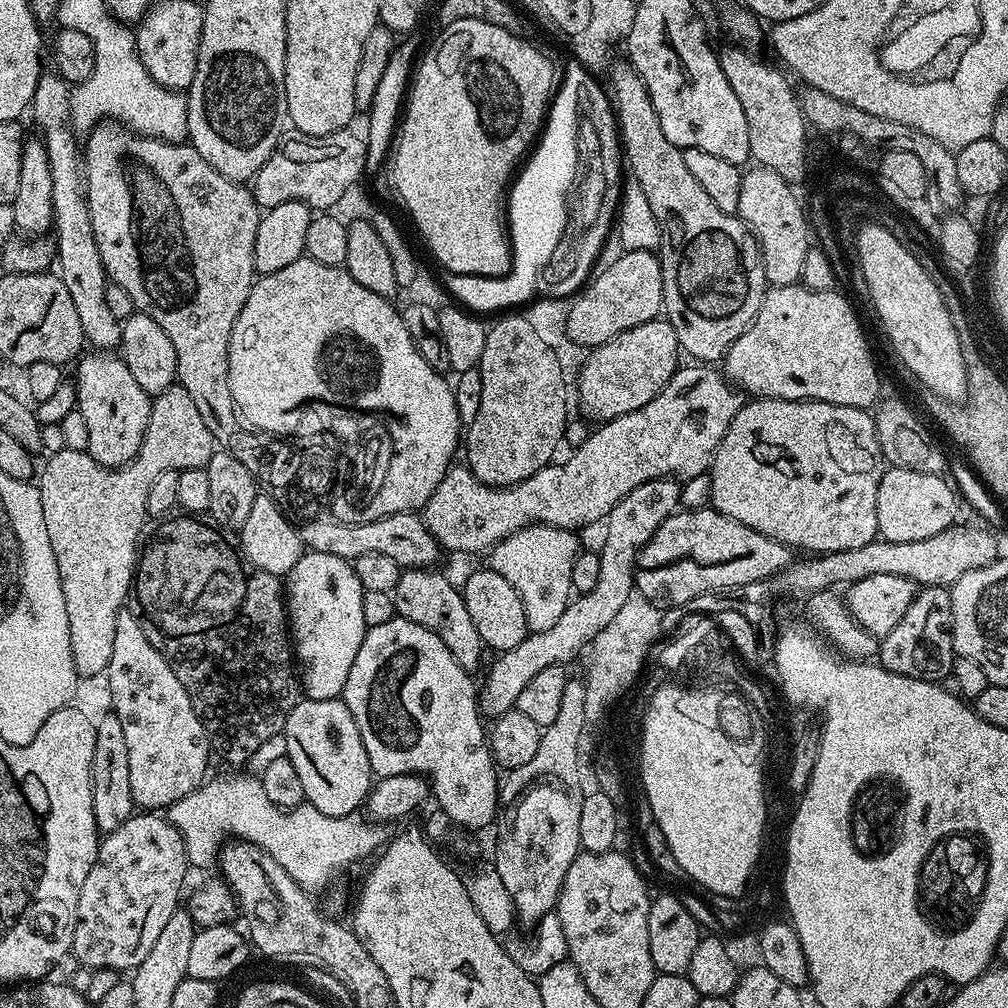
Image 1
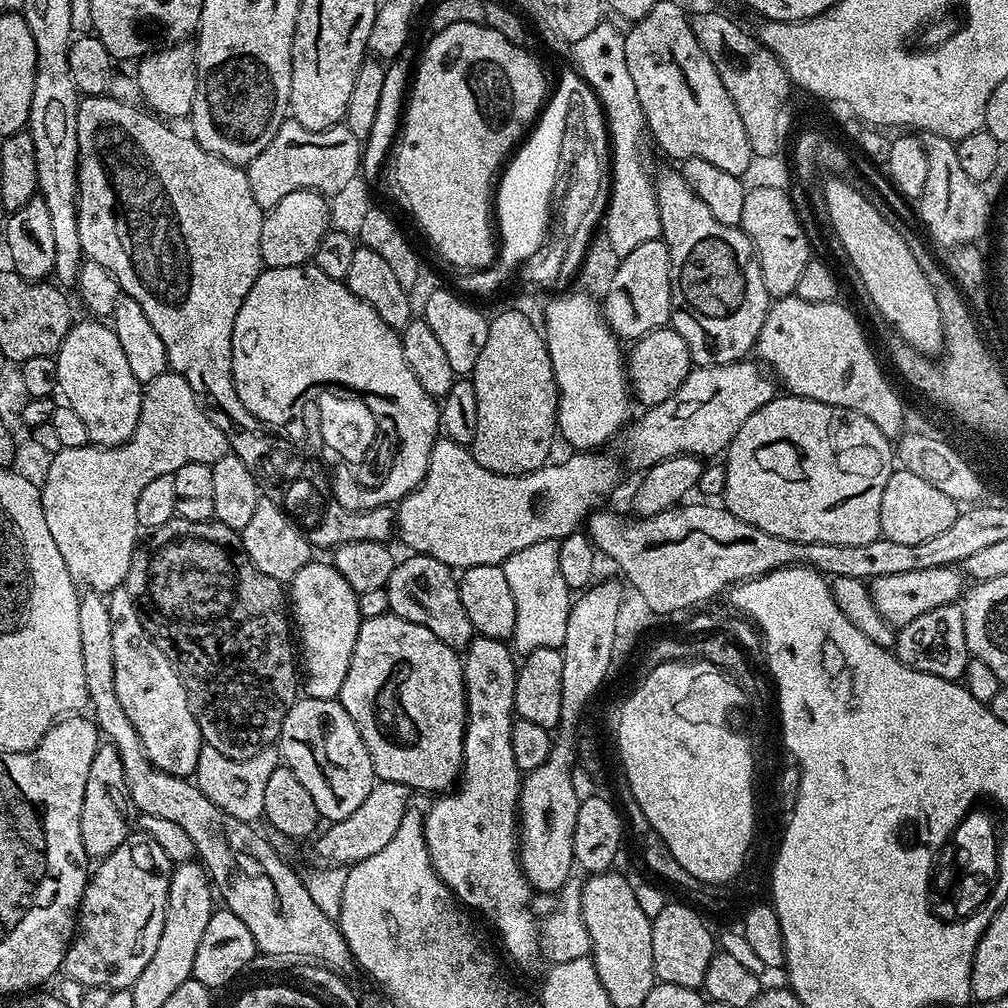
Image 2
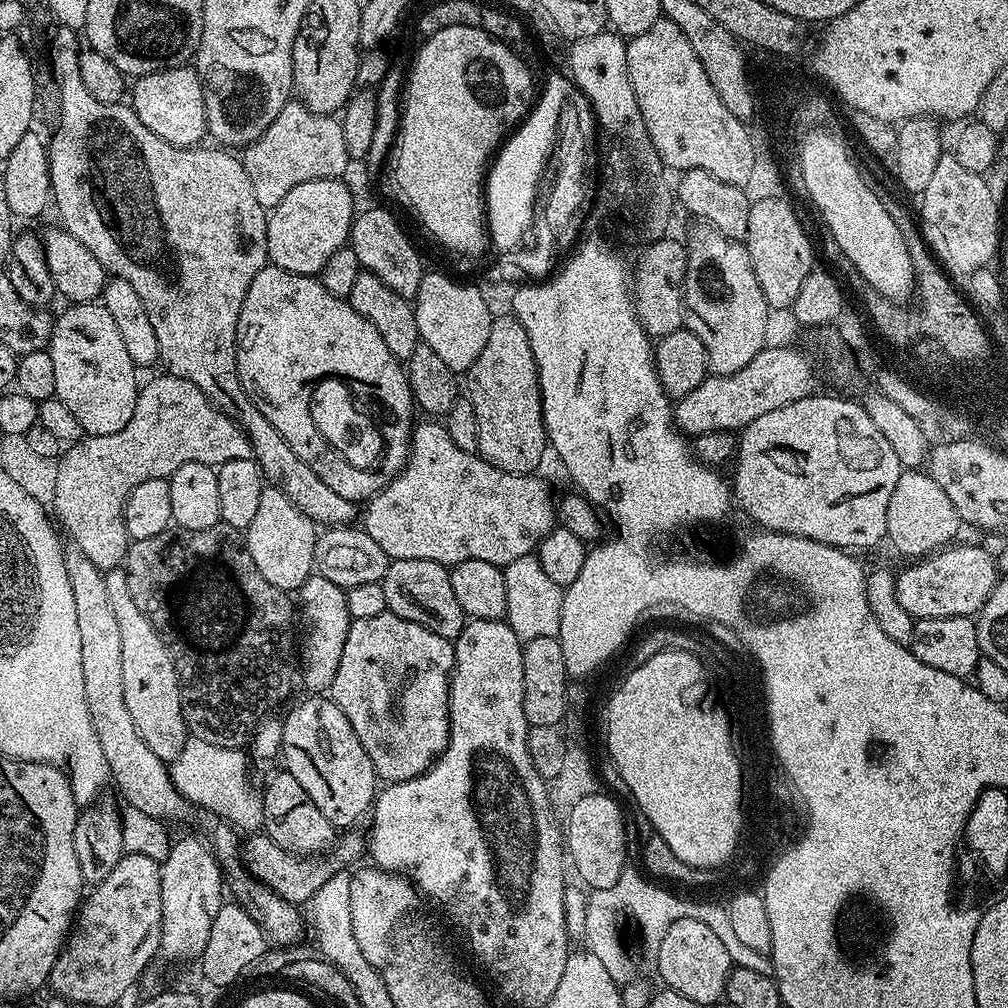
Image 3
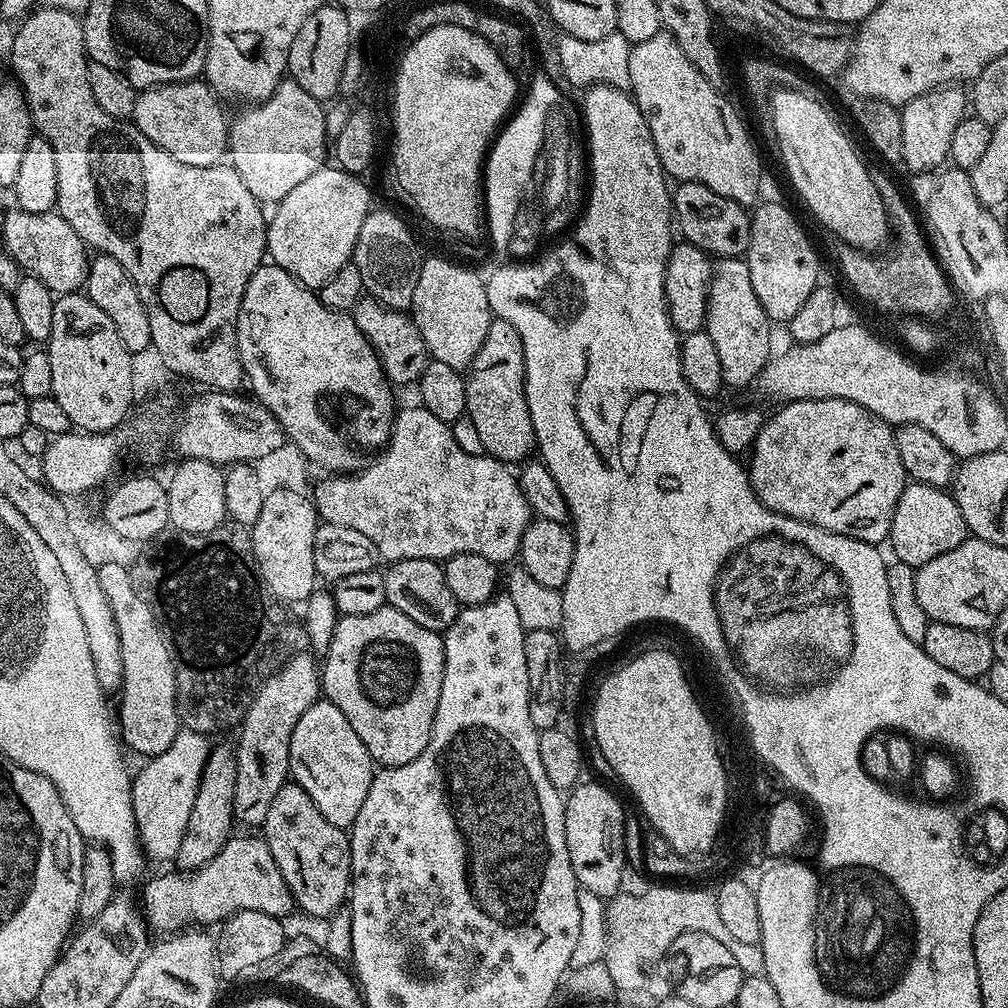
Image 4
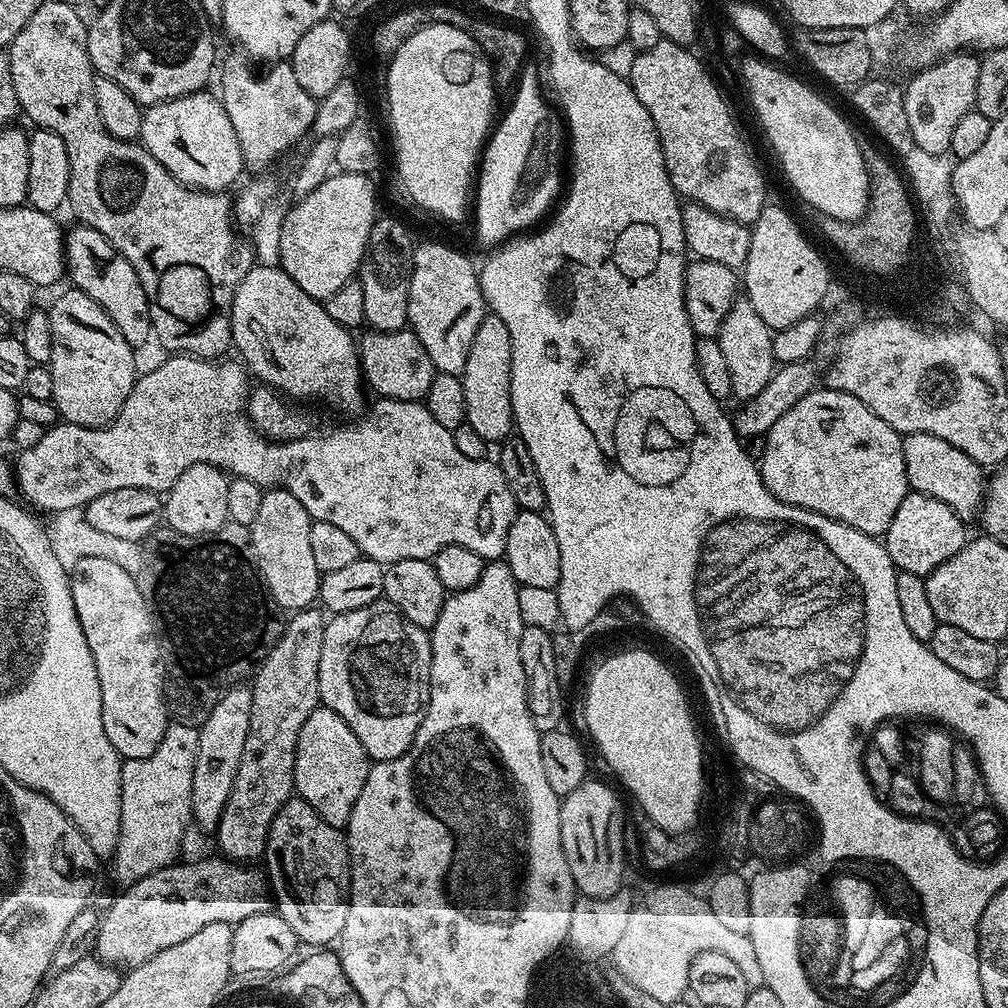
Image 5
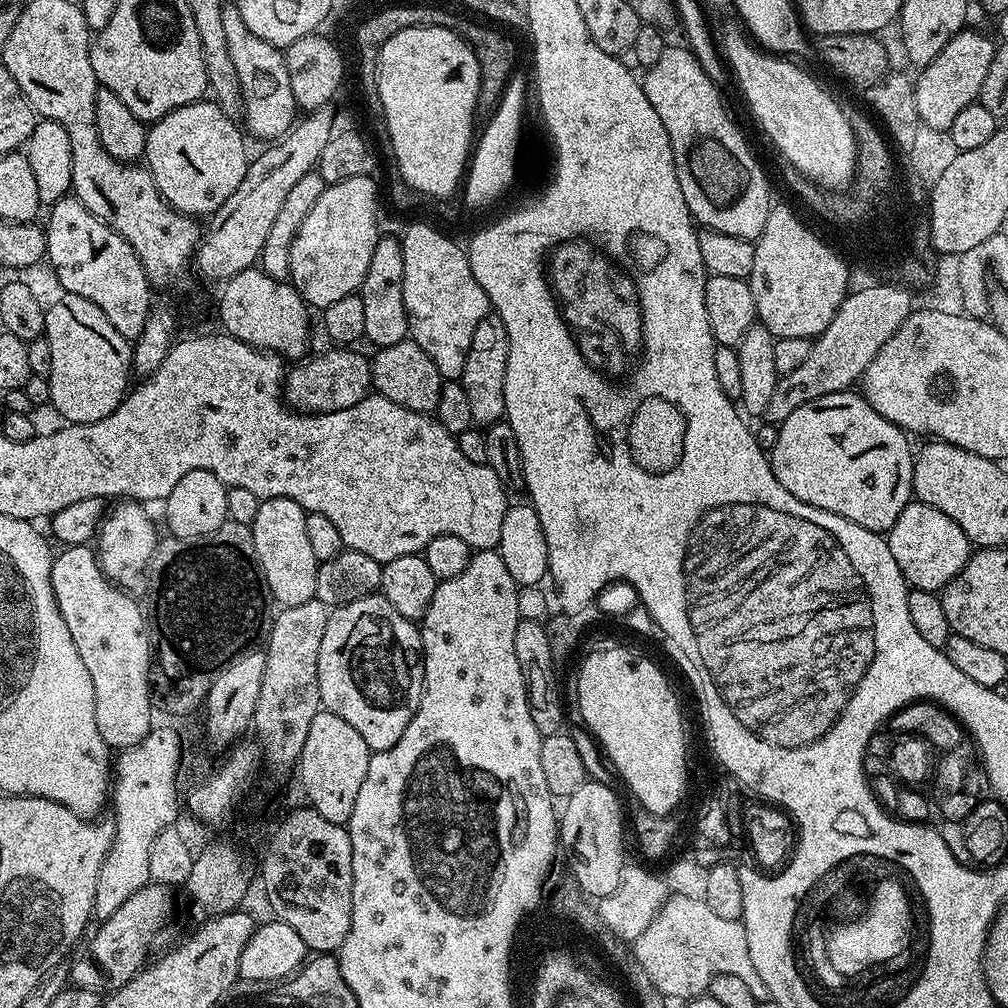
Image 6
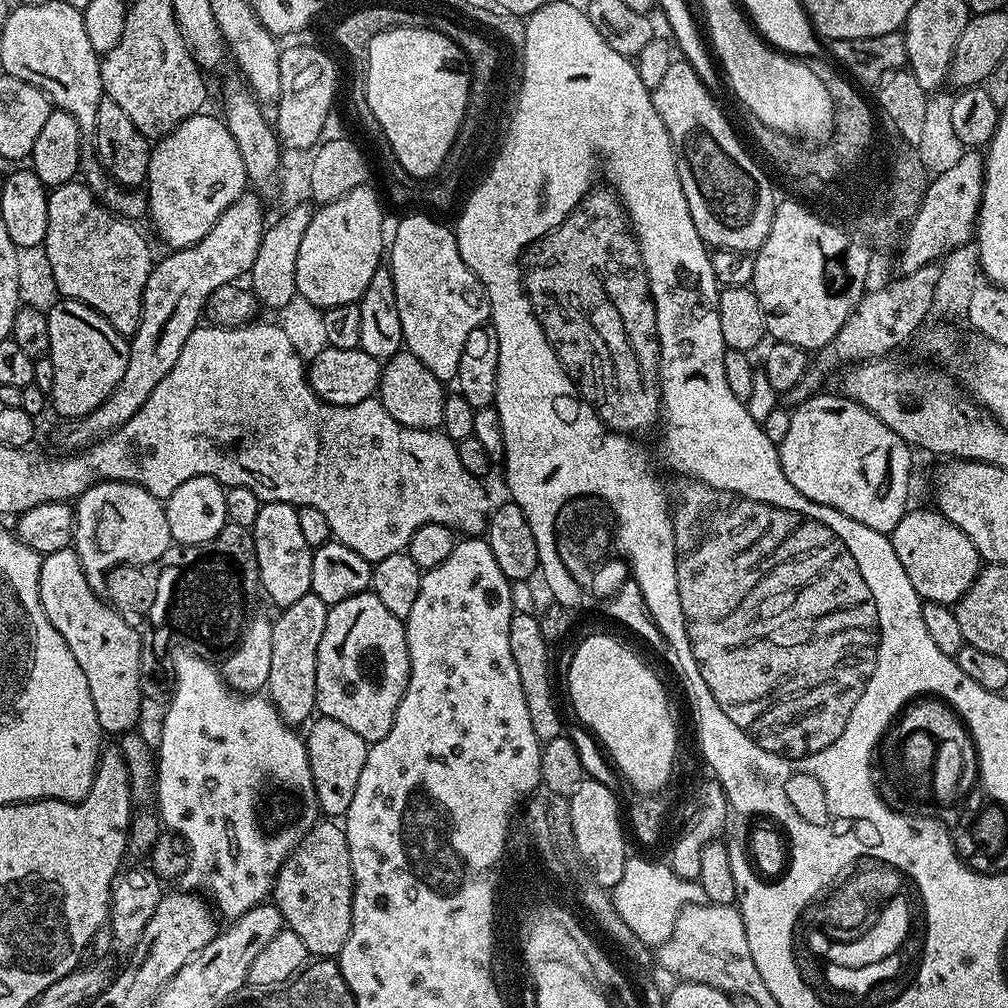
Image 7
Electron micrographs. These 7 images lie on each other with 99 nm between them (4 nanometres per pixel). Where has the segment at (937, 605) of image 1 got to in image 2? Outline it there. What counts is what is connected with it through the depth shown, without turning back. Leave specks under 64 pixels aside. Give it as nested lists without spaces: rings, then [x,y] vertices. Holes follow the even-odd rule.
[[[954,603],[926,610],[922,618],[914,618],[914,622],[897,631],[894,651],[902,663],[914,670],[922,670],[938,678],[959,681],[970,659],[963,607],[959,603]]]

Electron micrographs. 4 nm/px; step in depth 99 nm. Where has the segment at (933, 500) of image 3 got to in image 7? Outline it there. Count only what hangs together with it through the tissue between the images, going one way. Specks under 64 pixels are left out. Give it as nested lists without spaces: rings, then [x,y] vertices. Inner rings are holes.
[[[915,508],[904,513],[890,534],[894,554],[898,554],[898,562],[902,562],[906,578],[910,578],[910,586],[914,586],[921,601],[955,606],[980,573],[982,561],[978,550],[939,510]]]

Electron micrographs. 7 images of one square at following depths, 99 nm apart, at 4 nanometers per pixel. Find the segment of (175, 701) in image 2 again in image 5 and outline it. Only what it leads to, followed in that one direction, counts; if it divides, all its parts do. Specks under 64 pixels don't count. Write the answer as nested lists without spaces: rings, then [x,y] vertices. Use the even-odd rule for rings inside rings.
[[[83,558],[70,571],[74,610],[86,634],[86,646],[94,658],[98,670],[98,686],[102,690],[102,730],[110,738],[110,746],[124,760],[146,759],[154,754],[162,742],[163,734],[170,723],[170,713],[166,703],[166,665],[164,649],[160,646],[160,637],[156,631],[156,621],[148,603],[136,585],[136,577],[122,569],[115,562],[105,558]]]

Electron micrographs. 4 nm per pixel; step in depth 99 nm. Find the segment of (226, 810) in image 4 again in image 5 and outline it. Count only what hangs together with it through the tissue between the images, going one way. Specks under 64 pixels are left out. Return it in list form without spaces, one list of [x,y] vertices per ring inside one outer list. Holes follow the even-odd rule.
[[[251,687],[226,688],[220,693],[220,701],[216,703],[214,710],[210,710],[210,718],[206,718],[206,722],[199,727],[197,758],[194,759],[191,819],[195,827],[205,833],[215,833],[222,818],[222,810],[226,810],[230,790],[234,790],[234,778],[238,778],[242,750],[246,750],[246,738],[250,734],[251,709]]]

